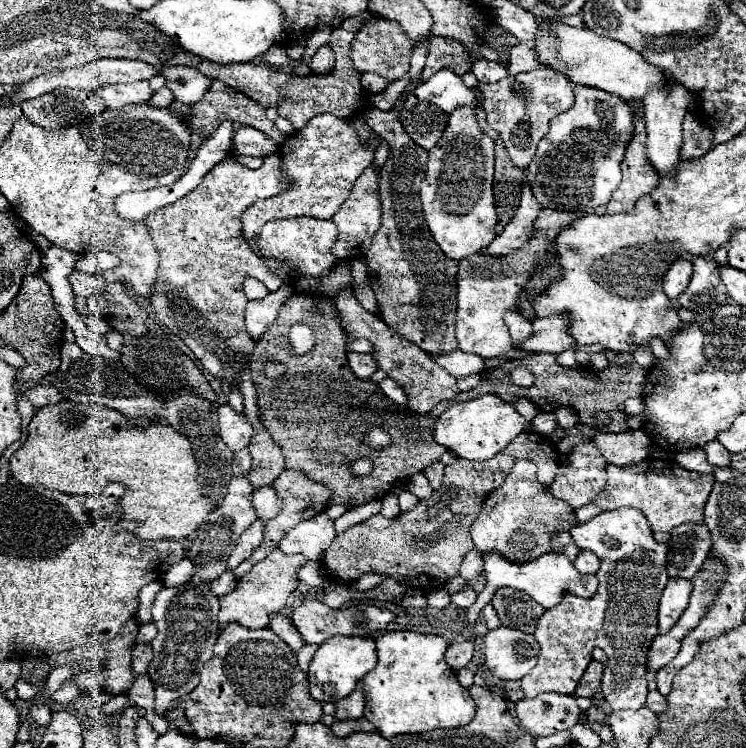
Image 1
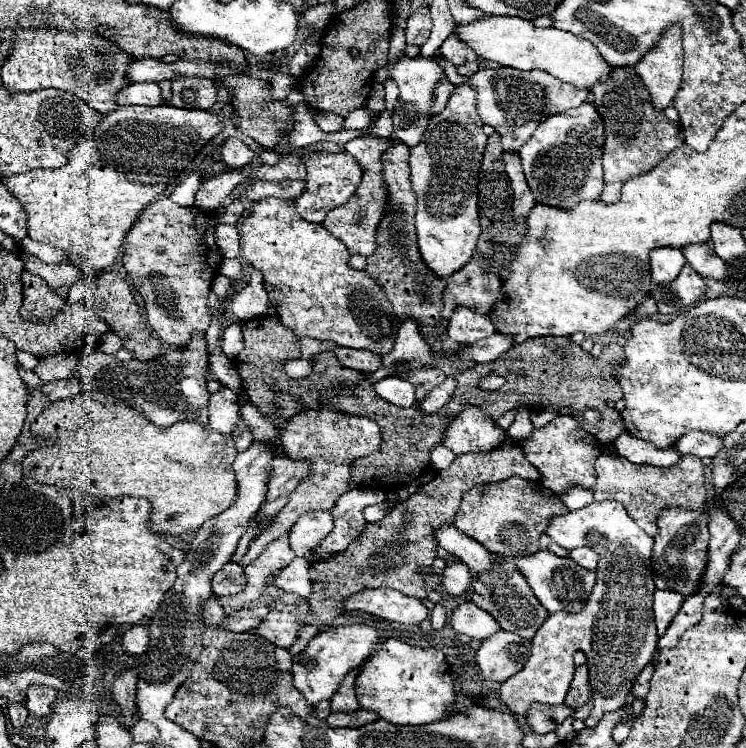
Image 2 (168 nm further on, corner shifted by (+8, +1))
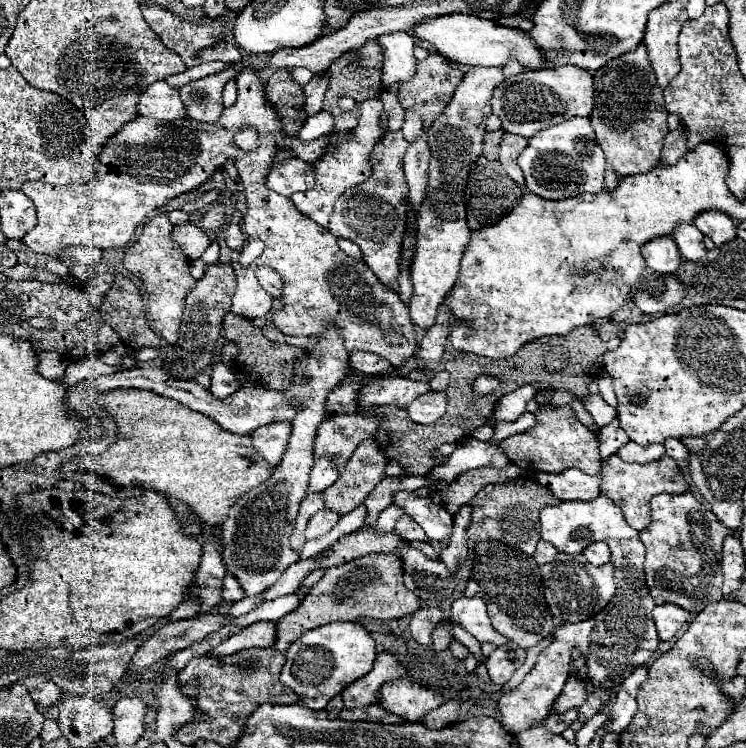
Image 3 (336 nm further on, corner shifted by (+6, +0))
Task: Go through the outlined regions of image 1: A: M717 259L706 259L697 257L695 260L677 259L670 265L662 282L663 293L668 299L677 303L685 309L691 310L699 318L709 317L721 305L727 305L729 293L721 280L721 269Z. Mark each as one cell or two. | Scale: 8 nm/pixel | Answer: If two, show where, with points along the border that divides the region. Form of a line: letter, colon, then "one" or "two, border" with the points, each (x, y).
A: two, border (692, 262), (693, 272), (690, 280), (676, 301)

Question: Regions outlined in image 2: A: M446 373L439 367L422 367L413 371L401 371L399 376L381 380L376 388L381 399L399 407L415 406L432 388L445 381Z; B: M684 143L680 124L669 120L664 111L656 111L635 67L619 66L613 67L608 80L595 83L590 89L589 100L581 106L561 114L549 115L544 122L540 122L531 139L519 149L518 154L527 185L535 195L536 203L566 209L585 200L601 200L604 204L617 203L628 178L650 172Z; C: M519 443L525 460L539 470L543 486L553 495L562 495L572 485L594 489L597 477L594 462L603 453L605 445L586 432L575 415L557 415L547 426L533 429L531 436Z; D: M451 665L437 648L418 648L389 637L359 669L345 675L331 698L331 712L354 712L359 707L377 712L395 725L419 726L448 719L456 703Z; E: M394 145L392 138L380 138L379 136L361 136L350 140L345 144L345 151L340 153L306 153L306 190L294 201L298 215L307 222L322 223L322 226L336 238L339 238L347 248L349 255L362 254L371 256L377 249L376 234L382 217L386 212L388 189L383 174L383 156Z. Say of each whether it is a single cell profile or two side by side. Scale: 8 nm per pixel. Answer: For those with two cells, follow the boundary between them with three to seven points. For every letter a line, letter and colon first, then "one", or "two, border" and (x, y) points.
A: two, border (399, 376), (404, 376), (414, 387), (415, 399), (417, 401)
B: two, border (589, 100), (603, 120), (604, 140), (600, 157), (603, 184), (599, 196), (600, 199)
C: one
D: two, border (359, 669), (355, 678), (354, 692), (360, 706)
E: two, border (345, 151), (360, 165), (361, 179), (352, 196), (341, 205), (333, 207), (322, 223)

